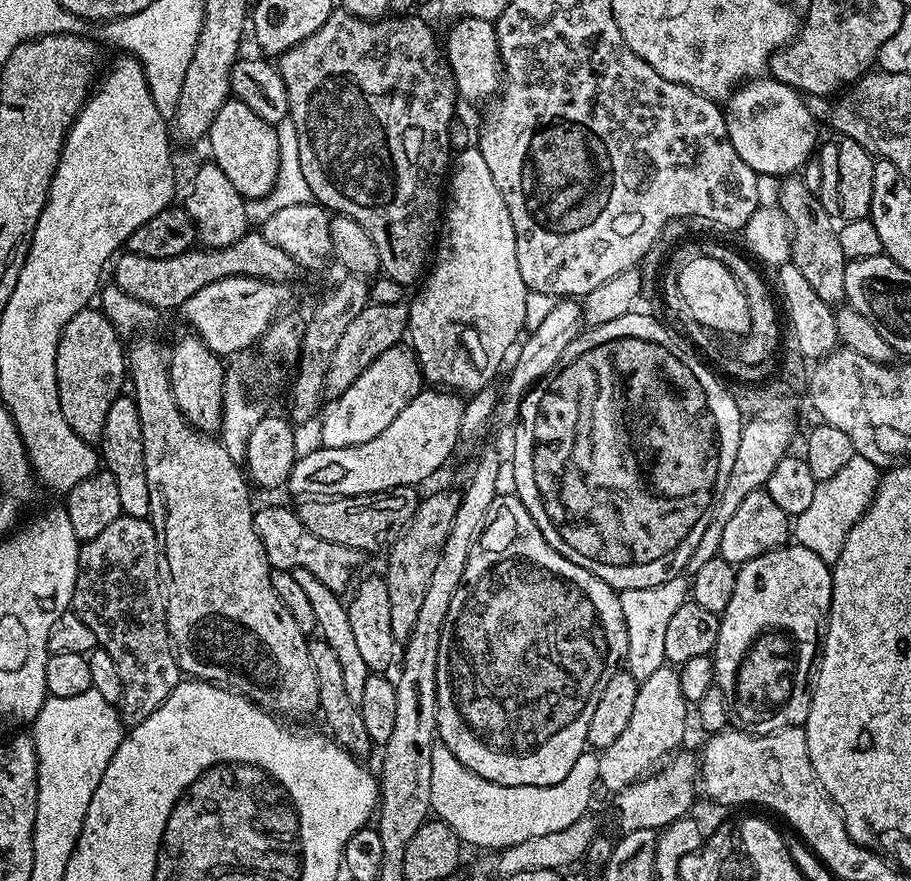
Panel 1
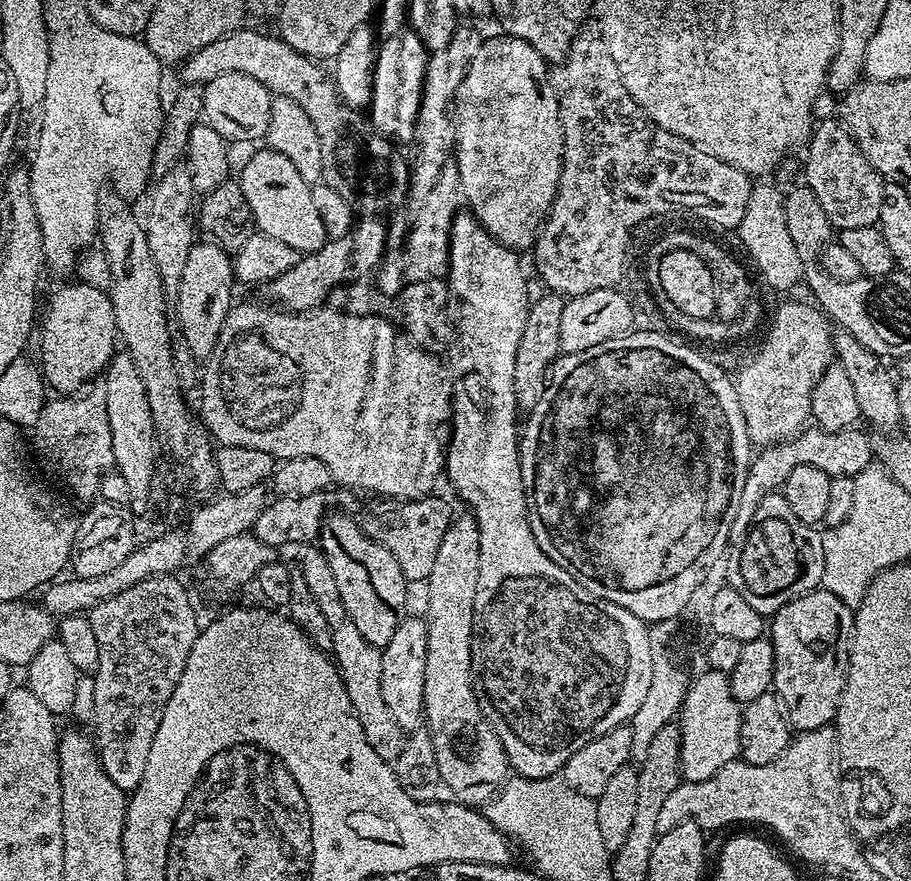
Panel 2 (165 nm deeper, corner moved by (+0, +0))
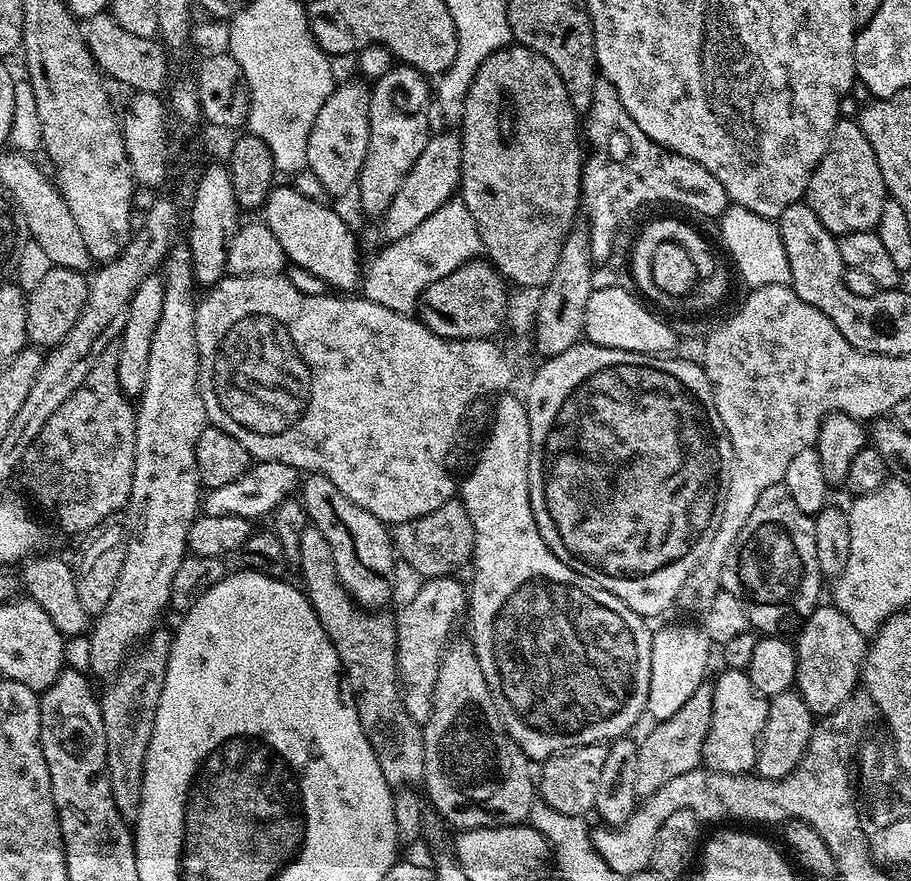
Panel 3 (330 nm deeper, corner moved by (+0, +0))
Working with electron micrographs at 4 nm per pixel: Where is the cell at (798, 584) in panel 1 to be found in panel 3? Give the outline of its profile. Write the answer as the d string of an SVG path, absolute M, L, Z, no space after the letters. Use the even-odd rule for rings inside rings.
M817 606L808 615L804 625L798 630L794 645L797 656L795 691L799 692L806 702L806 706L810 706L810 710L817 717L823 718L829 716L834 710L838 710L838 706L845 704L854 695L858 685L861 683L866 655L866 636L859 633L854 628L853 623L850 622L850 619L846 618L844 613L840 612L835 606L828 606L828 608Z

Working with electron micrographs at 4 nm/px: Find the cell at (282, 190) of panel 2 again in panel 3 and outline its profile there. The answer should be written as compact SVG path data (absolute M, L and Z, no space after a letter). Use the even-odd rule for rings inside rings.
M294 186L288 188L273 187L264 200L262 209L263 223L268 225L270 234L278 238L285 257L291 263L304 268L308 272L323 278L325 285L336 290L348 290L361 283L362 260L360 252L356 249L356 236L348 228L340 228L344 220L328 208L327 203L319 204L302 194L298 194Z

